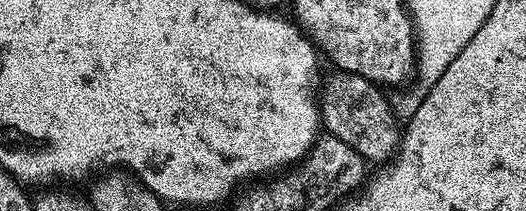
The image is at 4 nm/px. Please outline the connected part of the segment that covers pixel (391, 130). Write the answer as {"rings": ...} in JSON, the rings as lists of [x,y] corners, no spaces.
{"rings":[[[349,75],[341,77],[345,79],[337,79],[329,87],[329,96],[323,99],[323,125],[328,134],[333,135],[339,141],[343,141],[347,145],[351,145],[351,149],[355,149],[355,153],[359,153],[366,164],[373,163],[388,164],[390,160],[397,154],[397,150],[401,145],[401,137],[403,134],[402,124],[397,124],[397,115],[393,112],[391,104],[385,100],[386,92],[378,87],[376,83],[367,81],[358,75]]]}

